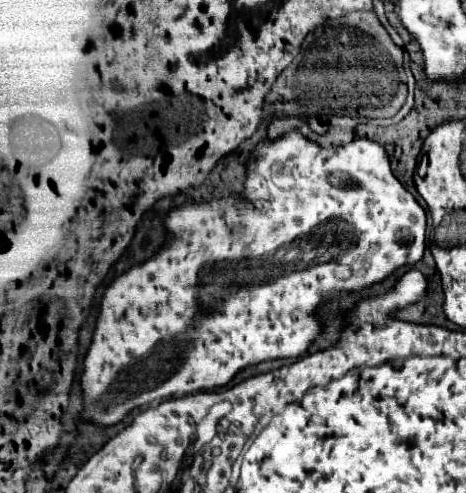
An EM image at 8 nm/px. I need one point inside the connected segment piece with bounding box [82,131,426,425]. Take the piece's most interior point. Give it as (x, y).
(239, 282)

